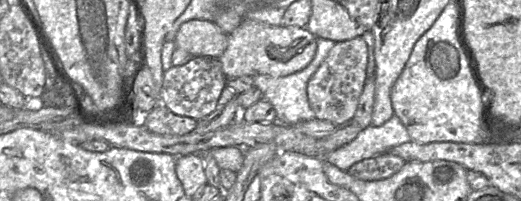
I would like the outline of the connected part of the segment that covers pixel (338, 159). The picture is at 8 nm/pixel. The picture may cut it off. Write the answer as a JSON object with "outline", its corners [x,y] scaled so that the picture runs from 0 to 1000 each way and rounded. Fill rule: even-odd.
{"outline":[[[756,567],[729,632],[706,627],[672,711],[626,766],[622,801],[656,851],[695,796],[747,756],[758,726],[791,701],[770,597]]]}

